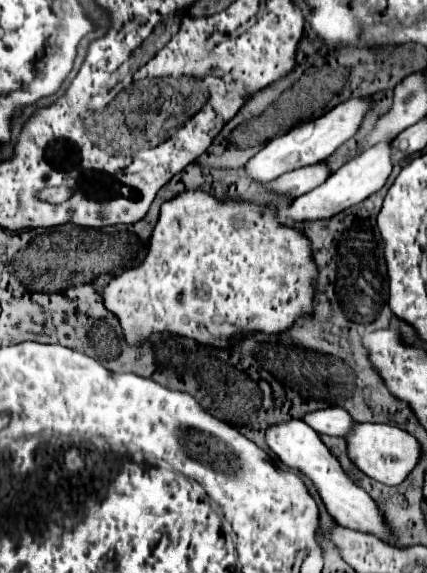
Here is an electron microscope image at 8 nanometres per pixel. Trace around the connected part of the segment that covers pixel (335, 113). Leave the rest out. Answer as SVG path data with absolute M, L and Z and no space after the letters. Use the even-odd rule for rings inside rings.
M350 99L346 103L336 105L326 115L306 121L302 125L296 125L286 135L274 137L270 143L266 143L266 147L262 151L258 151L258 155L254 155L250 161L246 161L246 165L244 165L246 177L256 183L268 183L268 181L272 181L288 171L294 171L302 165L314 165L318 161L324 161L328 155L332 155L336 151L336 147L340 147L344 141L348 141L358 131L360 121L368 109L370 109L370 103L366 99Z

